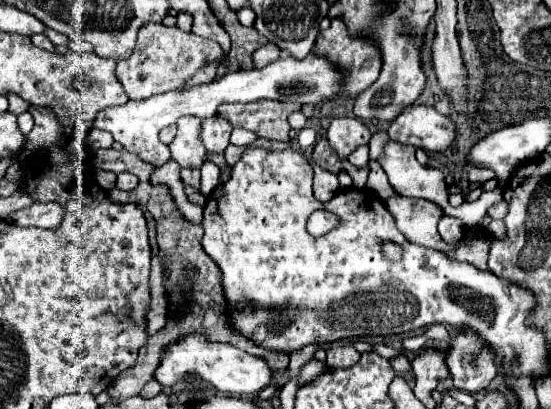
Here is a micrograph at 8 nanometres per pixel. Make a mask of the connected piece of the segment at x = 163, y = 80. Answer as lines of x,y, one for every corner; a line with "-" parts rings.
149,23
139,31
137,47
129,59
117,61
117,79
125,87
129,99
147,99
157,93
173,91
185,85
189,77
211,61
221,59
221,47
209,39
193,33
185,33
177,27
165,27
161,23

